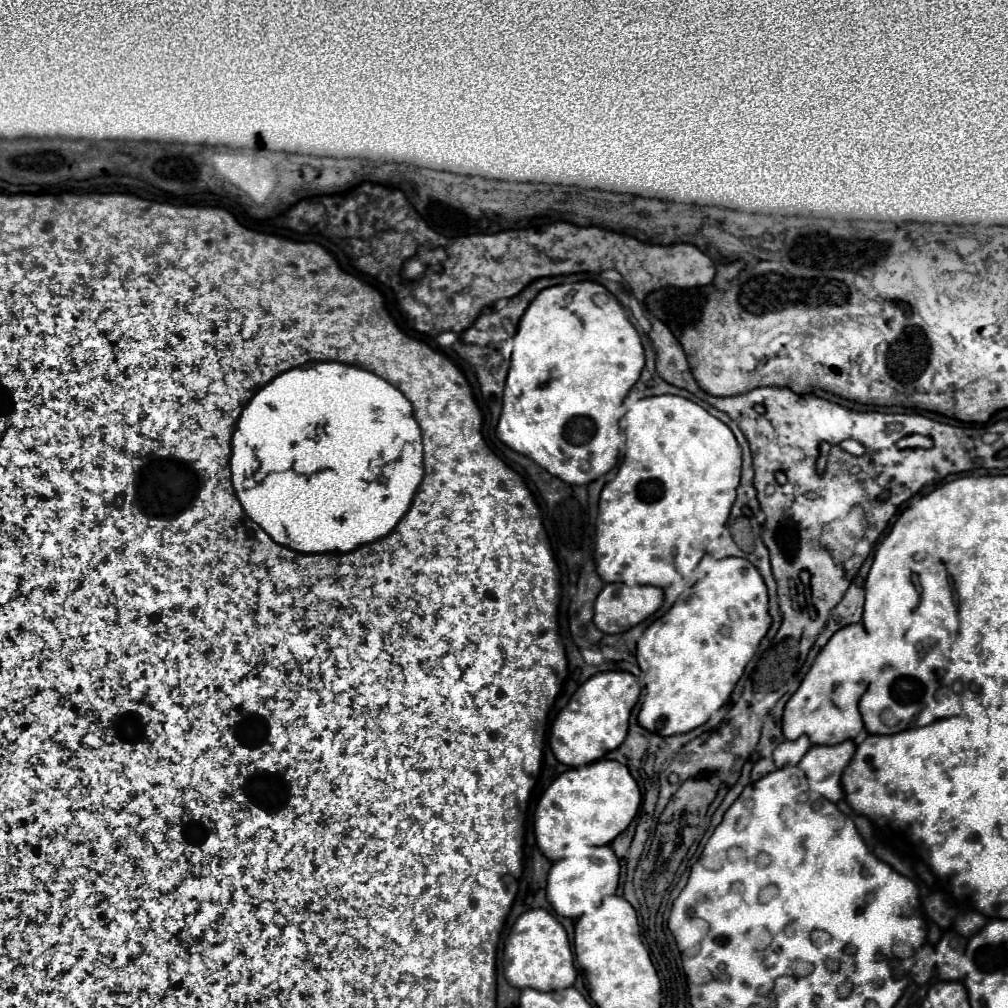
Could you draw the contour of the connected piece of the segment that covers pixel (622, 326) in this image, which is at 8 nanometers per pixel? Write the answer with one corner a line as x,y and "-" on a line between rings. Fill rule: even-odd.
589,280
551,286
539,292
529,304
513,336
511,368
505,382
497,438
563,482
589,484
617,464
619,448
625,442
621,418
637,400
643,399
629,398
627,392
639,380
643,366
645,354
639,334
605,286

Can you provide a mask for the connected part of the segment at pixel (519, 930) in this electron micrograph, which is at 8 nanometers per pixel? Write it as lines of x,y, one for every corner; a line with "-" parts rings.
543,908
527,910
513,924
511,934
505,940
503,950
503,968
507,982
515,988
535,988
541,992
571,988
575,982
573,952
565,928

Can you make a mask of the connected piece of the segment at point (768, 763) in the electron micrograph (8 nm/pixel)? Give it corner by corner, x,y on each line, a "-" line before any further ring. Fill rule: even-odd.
771,758
759,760
759,762
753,766
753,770
751,770
751,780
755,782
755,780
759,780
759,778
767,776
767,774
769,774
769,772
773,772
773,770
775,770
775,764
773,764
773,760
771,760

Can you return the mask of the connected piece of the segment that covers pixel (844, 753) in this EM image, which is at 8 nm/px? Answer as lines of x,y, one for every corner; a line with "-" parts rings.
849,740
837,746
811,746
799,762
799,768
805,772
811,790
823,794
831,802
839,802
843,798
839,780
853,752
855,742

